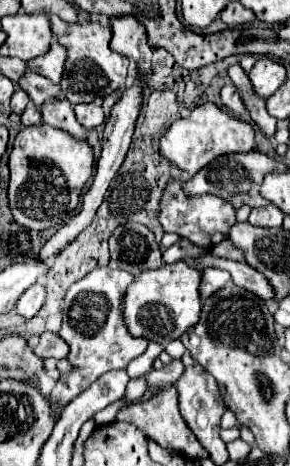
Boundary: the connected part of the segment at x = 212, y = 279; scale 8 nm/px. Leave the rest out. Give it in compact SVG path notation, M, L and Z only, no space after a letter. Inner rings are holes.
M205 269L203 277L201 277L201 285L199 285L199 293L201 299L207 299L211 295L215 295L219 289L223 289L229 283L229 273L221 271L221 269Z

